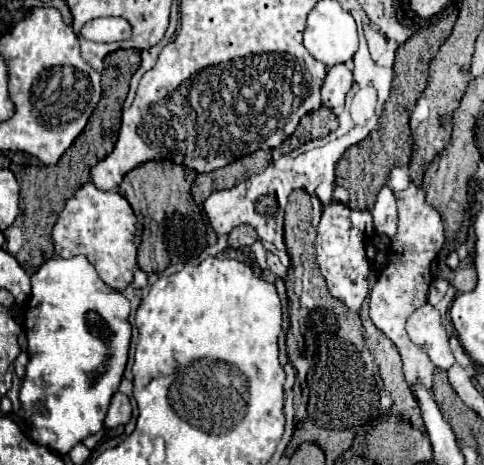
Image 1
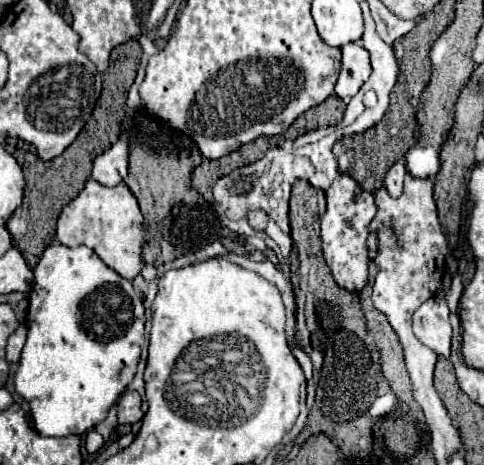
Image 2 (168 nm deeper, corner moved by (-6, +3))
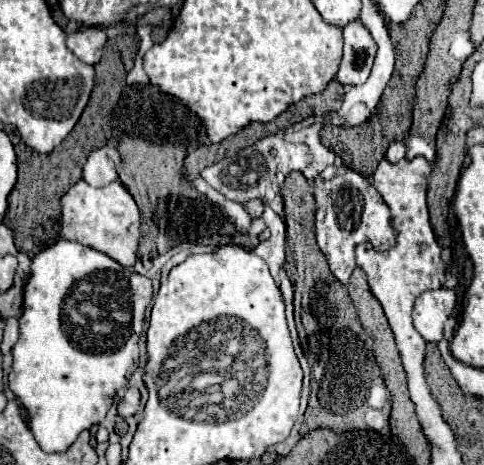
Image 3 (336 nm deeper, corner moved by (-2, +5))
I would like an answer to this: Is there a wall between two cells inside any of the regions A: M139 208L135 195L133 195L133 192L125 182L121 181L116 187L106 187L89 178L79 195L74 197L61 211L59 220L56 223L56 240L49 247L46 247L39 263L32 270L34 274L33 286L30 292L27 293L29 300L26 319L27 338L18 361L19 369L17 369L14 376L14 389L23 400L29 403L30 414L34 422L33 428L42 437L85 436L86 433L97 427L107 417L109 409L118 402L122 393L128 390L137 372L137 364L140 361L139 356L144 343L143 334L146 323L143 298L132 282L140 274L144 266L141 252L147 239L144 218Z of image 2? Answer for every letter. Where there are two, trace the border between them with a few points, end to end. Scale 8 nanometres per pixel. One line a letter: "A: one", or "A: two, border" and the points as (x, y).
A: two, border (56, 240), (71, 247), (81, 244), (88, 246), (108, 266), (131, 280)

